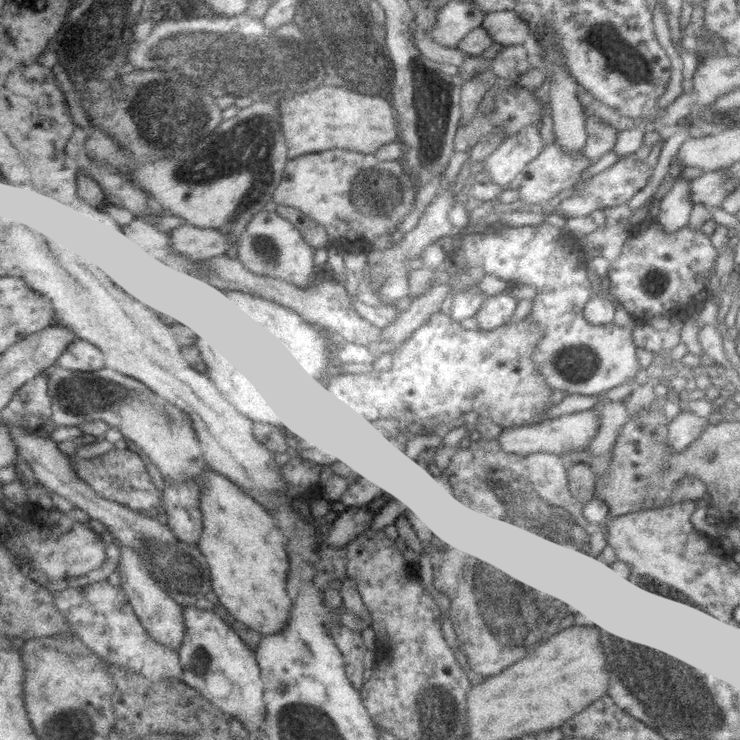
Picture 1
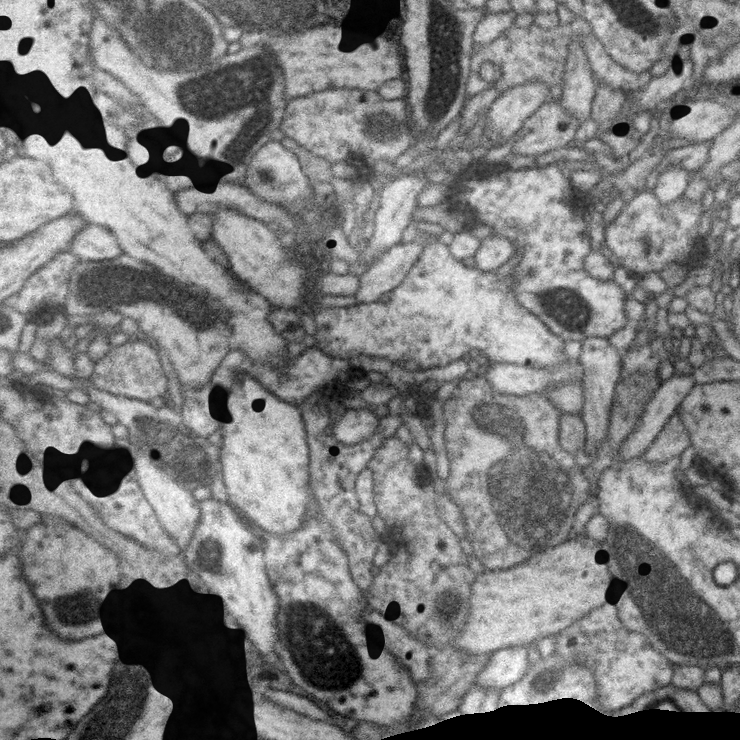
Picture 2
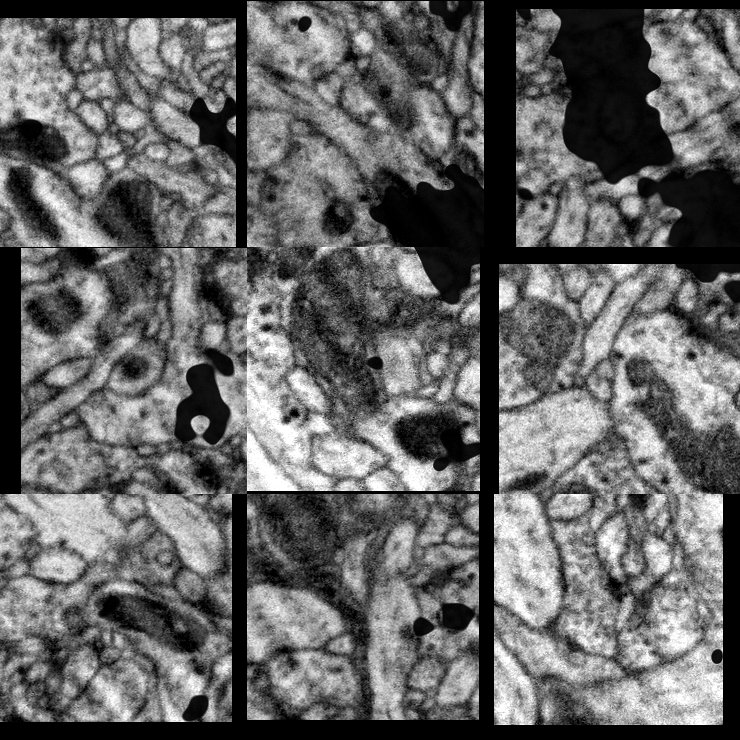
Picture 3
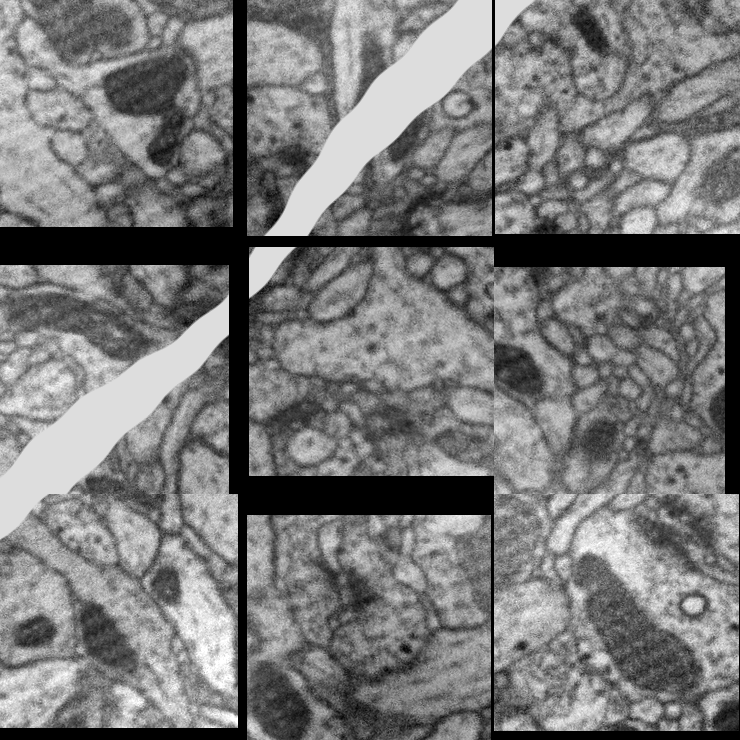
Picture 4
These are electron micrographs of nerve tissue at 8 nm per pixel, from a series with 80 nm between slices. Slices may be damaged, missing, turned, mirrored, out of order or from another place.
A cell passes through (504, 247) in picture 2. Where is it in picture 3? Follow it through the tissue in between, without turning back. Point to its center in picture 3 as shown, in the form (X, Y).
(243, 333)

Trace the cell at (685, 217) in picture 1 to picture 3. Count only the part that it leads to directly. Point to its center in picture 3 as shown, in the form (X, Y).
(143, 35)

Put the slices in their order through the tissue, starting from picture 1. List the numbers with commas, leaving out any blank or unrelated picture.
1, 2, 4, 3

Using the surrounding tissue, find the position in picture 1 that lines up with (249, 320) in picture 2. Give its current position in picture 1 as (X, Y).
(229, 430)

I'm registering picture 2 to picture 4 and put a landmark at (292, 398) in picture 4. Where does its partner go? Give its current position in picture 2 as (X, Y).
(330, 382)

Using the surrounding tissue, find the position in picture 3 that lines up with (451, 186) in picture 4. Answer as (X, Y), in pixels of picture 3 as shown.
(457, 707)

